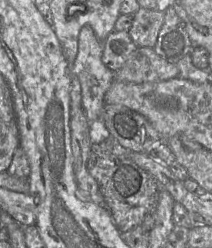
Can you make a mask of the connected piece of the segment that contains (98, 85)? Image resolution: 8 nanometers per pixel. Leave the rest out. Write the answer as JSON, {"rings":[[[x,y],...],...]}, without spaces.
{"rings":[[[87,25],[83,26],[79,32],[78,53],[77,53],[77,56],[75,58],[75,61],[71,65],[71,75],[76,76],[80,82],[82,108],[83,108],[85,116],[88,120],[88,125],[92,121],[94,121],[94,120],[98,119],[100,116],[102,116],[102,114],[105,110],[104,95],[114,81],[115,72],[113,72],[109,68],[107,68],[104,65],[104,63],[102,62],[103,50],[104,50],[104,44],[102,41],[100,41],[96,37],[92,28],[90,26],[87,26]]]}

